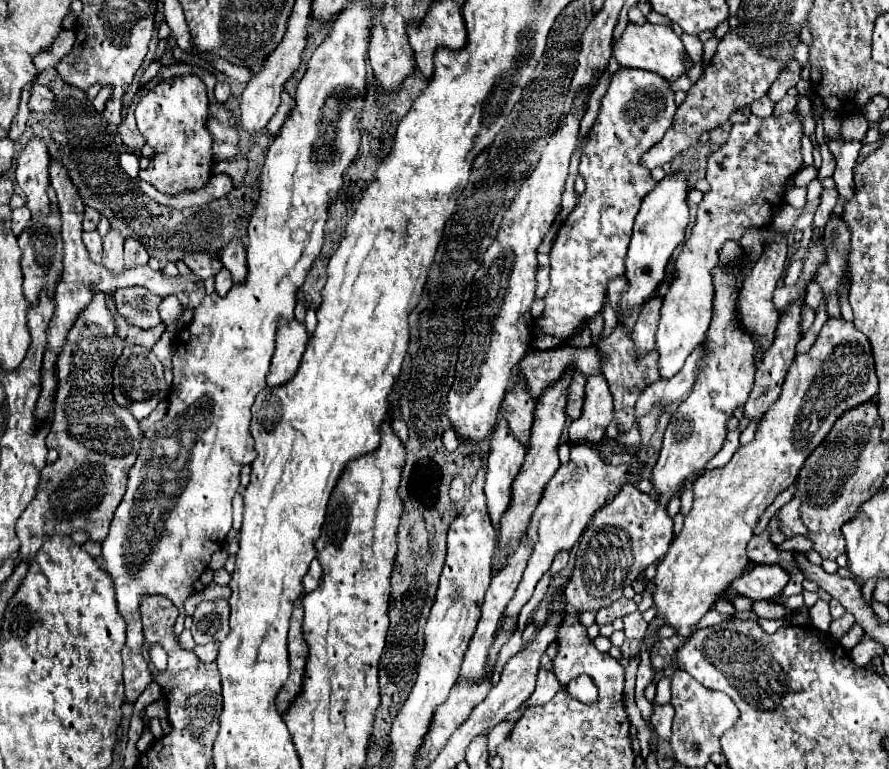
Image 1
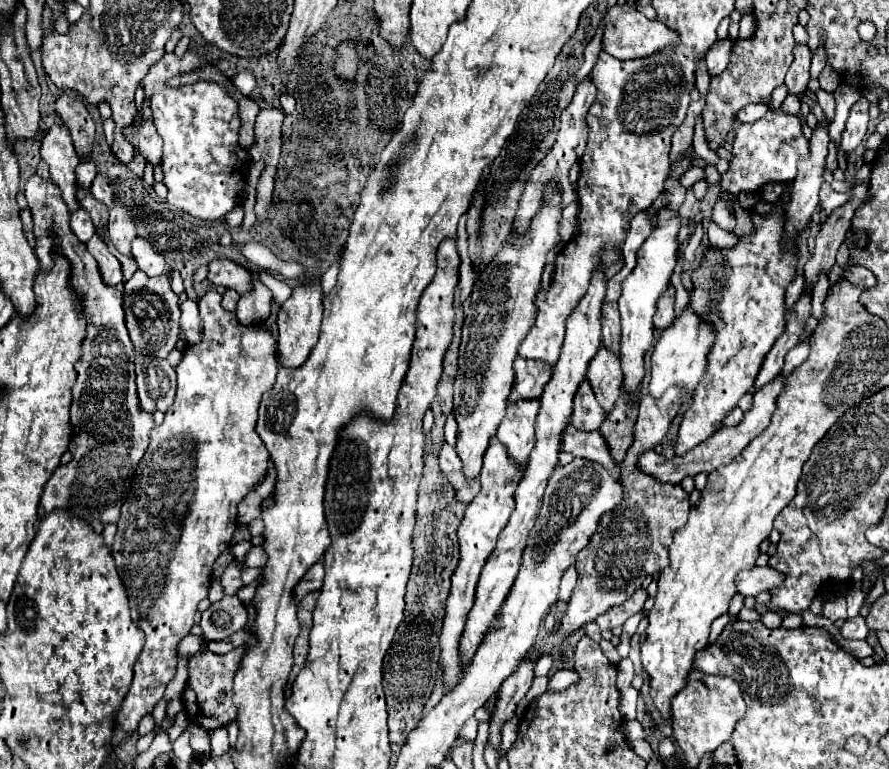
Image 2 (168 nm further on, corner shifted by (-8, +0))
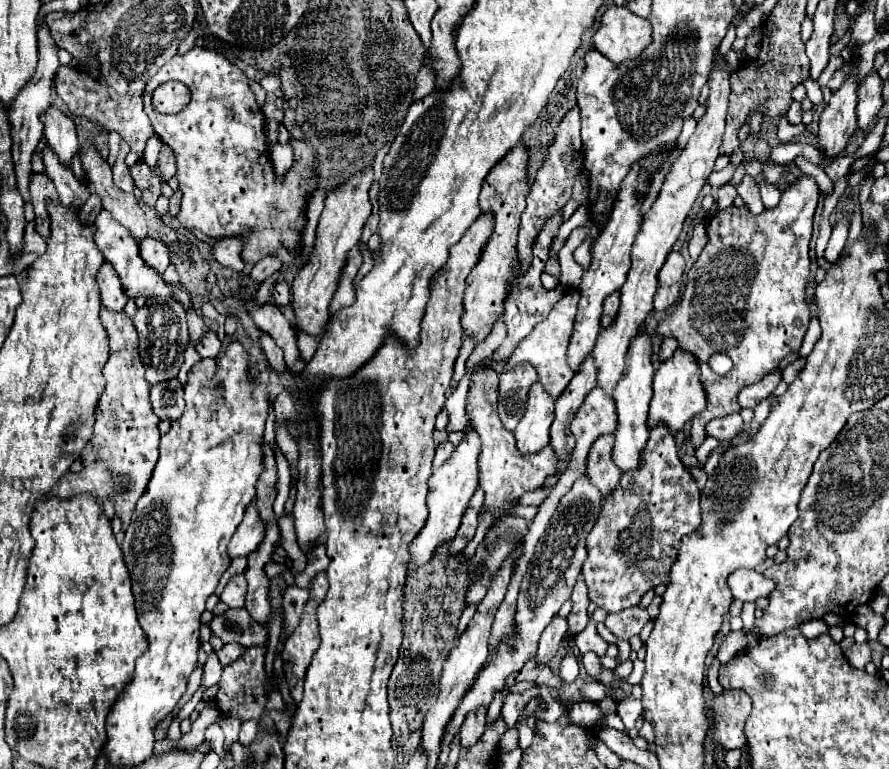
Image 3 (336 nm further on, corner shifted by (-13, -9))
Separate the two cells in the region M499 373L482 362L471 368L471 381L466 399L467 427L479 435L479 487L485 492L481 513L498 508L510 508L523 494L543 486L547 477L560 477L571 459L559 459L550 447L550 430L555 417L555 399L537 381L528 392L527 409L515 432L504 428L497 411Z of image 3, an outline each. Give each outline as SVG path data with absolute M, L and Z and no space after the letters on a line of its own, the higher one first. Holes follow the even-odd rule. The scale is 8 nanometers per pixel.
M482 362L471 368L471 381L466 399L467 427L479 435L479 487L485 492L485 504L481 513L498 508L510 508L523 494L543 486L547 477L560 477L571 459L559 459L552 447L546 446L536 453L520 453L513 432L504 428L497 411L499 373L492 365Z
M537 381L528 392L527 409L513 433L520 453L536 453L549 446L555 399Z

